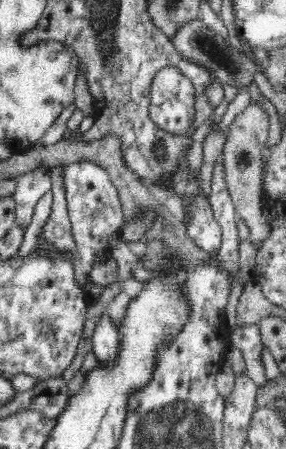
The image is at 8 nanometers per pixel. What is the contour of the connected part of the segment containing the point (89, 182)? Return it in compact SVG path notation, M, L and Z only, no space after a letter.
M88 160L63 166L63 180L68 216L79 256L74 258L65 252L62 252L62 256L68 256L73 262L77 283L85 287L86 275L97 262L97 256L111 254L110 241L116 239L117 230L121 230L123 216L121 198L117 188L113 186L110 174L103 167Z

